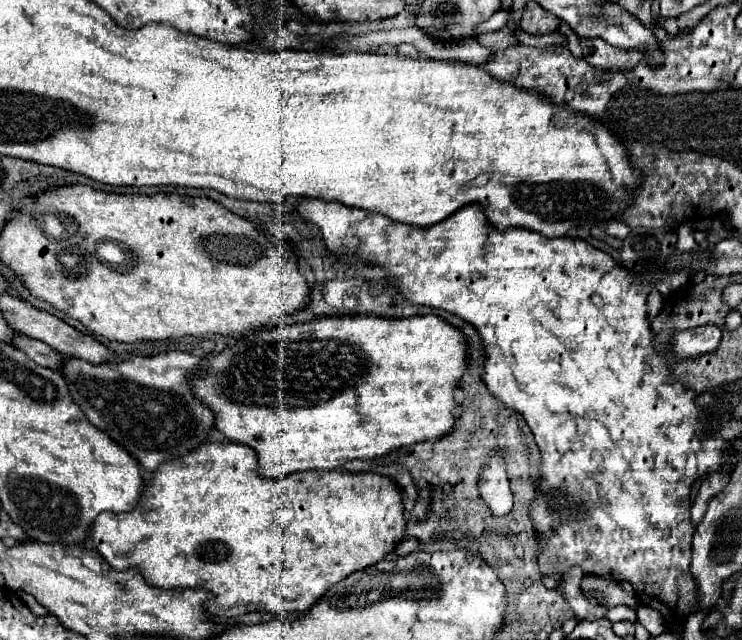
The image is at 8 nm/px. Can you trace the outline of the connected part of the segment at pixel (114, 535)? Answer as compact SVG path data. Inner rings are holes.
M210 442L204 446L198 446L192 454L186 454L184 458L178 458L176 462L166 462L160 466L160 470L154 474L154 478L146 484L146 490L136 506L134 512L130 514L100 514L92 526L90 538L94 540L98 552L102 558L114 568L114 570L128 570L130 566L136 568L146 582L152 586L160 586L166 590L172 588L202 588L216 598L208 602L208 608L212 610L214 616L218 618L238 618L246 612L306 612L310 606L314 606L336 582L348 578L350 574L364 570L372 566L374 562L380 562L388 554L392 554L398 544L404 538L406 530L406 520L404 520L404 498L400 486L382 474L374 472L360 472L360 474L350 474L350 472L337 472L310 470L288 474L282 478L266 478L258 472L258 460L256 452L246 446L246 444L236 444L236 442Z

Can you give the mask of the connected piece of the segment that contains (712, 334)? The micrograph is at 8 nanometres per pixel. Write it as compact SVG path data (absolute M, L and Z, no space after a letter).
M716 326L692 328L692 330L676 334L674 346L670 348L670 352L676 358L696 358L716 350L720 344L720 338L722 338L722 330Z

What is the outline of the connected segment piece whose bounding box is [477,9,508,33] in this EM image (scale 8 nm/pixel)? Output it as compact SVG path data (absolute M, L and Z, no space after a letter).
M500 9L495 12L488 21L485 21L478 25L477 32L484 33L490 31L496 31L503 28L507 23L507 14L504 10Z

